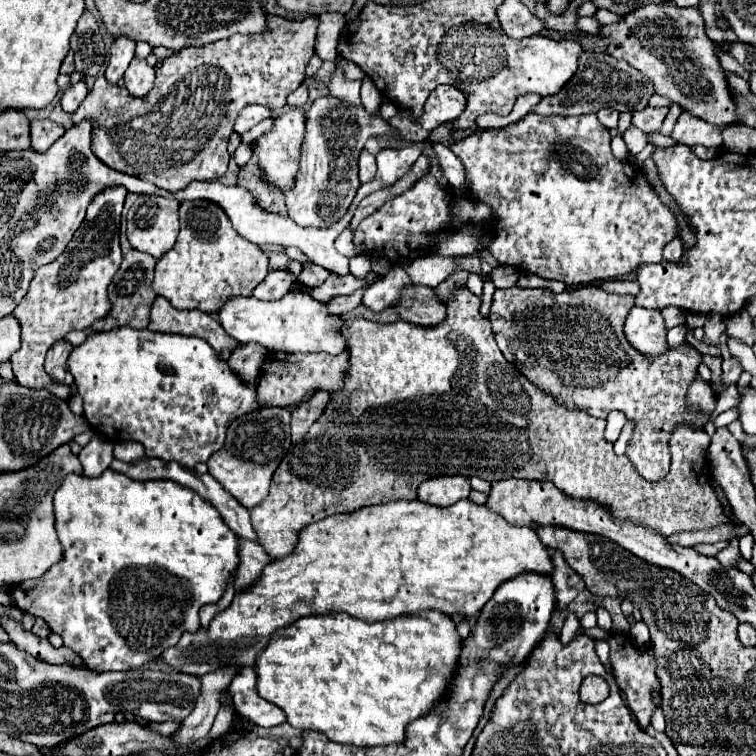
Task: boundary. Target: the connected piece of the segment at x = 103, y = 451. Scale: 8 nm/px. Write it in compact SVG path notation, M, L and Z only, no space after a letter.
M94 435L92 441L80 451L78 459L84 467L86 477L100 477L108 469L110 461L114 459L112 441L108 441L106 437Z

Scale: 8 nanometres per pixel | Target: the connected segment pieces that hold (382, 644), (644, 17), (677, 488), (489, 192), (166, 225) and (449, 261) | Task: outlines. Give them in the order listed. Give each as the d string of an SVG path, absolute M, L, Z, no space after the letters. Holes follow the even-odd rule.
M420 611L420 613L412 613L412 617L404 615L404 617L394 617L394 619L386 619L386 621L364 621L358 617L352 617L348 613L328 613L328 615L312 615L312 617L302 617L300 621L294 621L292 625L278 629L278 633L272 637L272 641L268 641L268 645L264 647L264 651L256 657L254 663L254 671L256 671L256 691L262 699L274 703L276 707L280 707L286 713L286 721L296 727L296 729L314 729L324 733L330 741L336 743L344 743L344 745L354 745L354 747L376 747L376 745L400 745L400 741L404 741L404 729L408 725L408 721L414 721L418 717L424 717L432 711L432 705L436 705L436 701L440 701L448 689L450 677L456 669L456 657L460 653L460 635L456 633L456 623L436 611Z
M646 5L626 15L620 23L606 25L602 37L610 41L608 53L652 79L658 95L672 99L682 109L716 127L738 123L726 73L720 67L714 43L704 33L704 19L698 7Z
M468 289L456 291L456 297L448 301L448 317L438 329L420 329L404 321L378 325L366 319L344 327L350 353L350 369L344 387L338 393L330 393L330 403L312 425L312 437L292 443L272 477L270 495L250 511L258 541L272 559L282 559L292 553L298 541L296 535L314 521L336 513L352 513L368 505L398 499L414 501L418 497L418 485L440 475L480 477L486 481L510 477L550 481L570 497L606 503L616 517L644 523L664 537L676 531L712 529L732 523L724 515L710 485L710 465L706 457L710 437L704 429L678 427L670 441L672 467L668 477L658 483L648 483L628 457L618 457L612 451L612 443L604 441L606 421L594 419L582 411L564 409L552 395L532 385L506 361L492 337L490 321L480 315L480 301L482 299ZM462 371L468 371L466 377L460 375ZM408 385L412 387L410 397L406 397Z
M528 113L522 121L508 125L504 129L488 129L476 135L470 135L466 139L460 139L452 145L452 151L462 159L462 163L466 165L466 177L468 177L468 189L474 195L472 201L474 203L486 203L492 207L496 219L492 223L492 231L494 231L494 239L488 247L488 251L498 259L500 265L510 265L520 269L522 273L532 273L538 275L542 279L556 279L566 283L568 287L582 287L582 285L596 285L596 283L604 283L604 281L614 281L614 279L622 279L630 273L636 273L638 267L646 265L646 263L660 263L662 261L662 249L676 237L680 237L680 225L676 221L676 213L670 211L668 205L664 205L658 197L658 193L654 191L654 187L646 181L644 173L636 171L632 167L632 163L628 161L620 161L612 155L610 151L610 133L604 125L600 125L600 121L596 119L596 115L578 115L578 117L560 117L560 115L552 115L552 117L544 117L544 115L536 115L536 113Z
M140 195L140 199L130 207L128 211L128 241L136 251L148 253L154 259L160 259L164 253L168 253L178 237L178 201L164 199L164 197L146 197Z
M430 255L430 257L420 257L420 261L412 261L412 265L404 265L404 271L412 277L414 283L420 283L430 289L438 287L456 269L464 269L468 273L480 275L480 279L486 279L482 275L480 259L476 255L464 255L464 257Z

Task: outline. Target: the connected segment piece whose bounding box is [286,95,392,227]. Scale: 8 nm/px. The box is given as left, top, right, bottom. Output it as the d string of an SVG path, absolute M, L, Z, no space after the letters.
M332 95L316 99L306 109L306 131L300 147L300 169L296 183L286 191L288 217L294 219L300 227L328 227L340 219L358 187L358 157L364 149L364 143L372 135L390 133L388 123L376 113L368 113L364 107L336 99Z

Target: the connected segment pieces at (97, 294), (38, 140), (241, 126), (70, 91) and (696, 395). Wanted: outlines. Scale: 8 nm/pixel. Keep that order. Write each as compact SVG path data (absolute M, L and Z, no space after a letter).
M106 189L88 207L86 219L68 243L66 253L56 261L42 265L28 287L28 293L14 309L14 317L22 329L22 347L16 357L12 357L12 369L16 381L28 389L46 389L60 399L68 399L72 389L50 379L44 371L44 357L48 349L66 337L72 329L88 329L94 321L104 319L110 313L112 303L108 301L108 285L122 263L122 251L118 241L120 213L124 205L126 189Z
M34 119L30 123L32 127L32 149L38 153L46 153L58 139L64 135L62 125L50 121L50 119Z
M246 105L246 109L242 109L234 121L234 131L236 133L244 133L250 131L256 123L260 123L262 119L268 119L270 111L264 109L262 105Z
M84 81L70 85L70 87L64 91L62 99L60 99L62 109L64 109L66 113L74 113L74 111L80 107L80 103L84 101L86 93L88 93L88 87L86 87L86 83L84 83Z
M696 377L688 389L688 403L700 407L704 413L710 413L716 407L716 393L704 379Z

